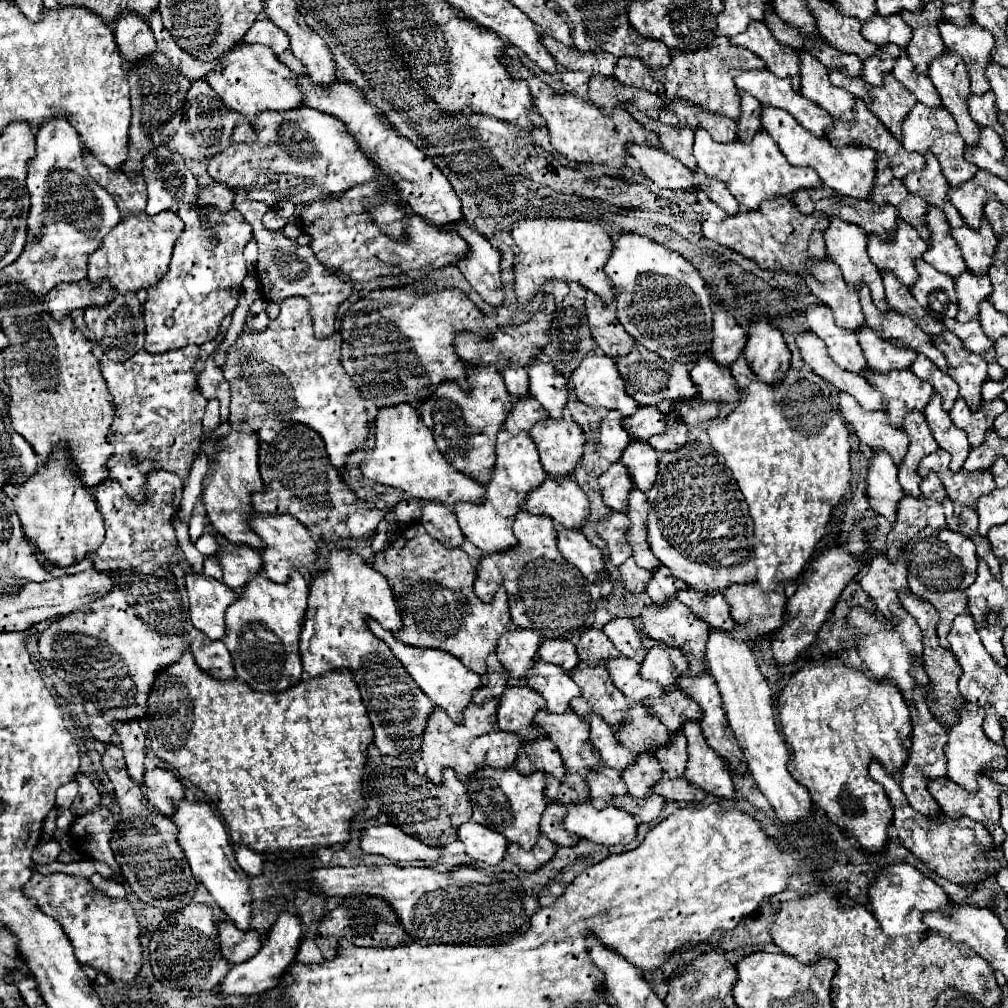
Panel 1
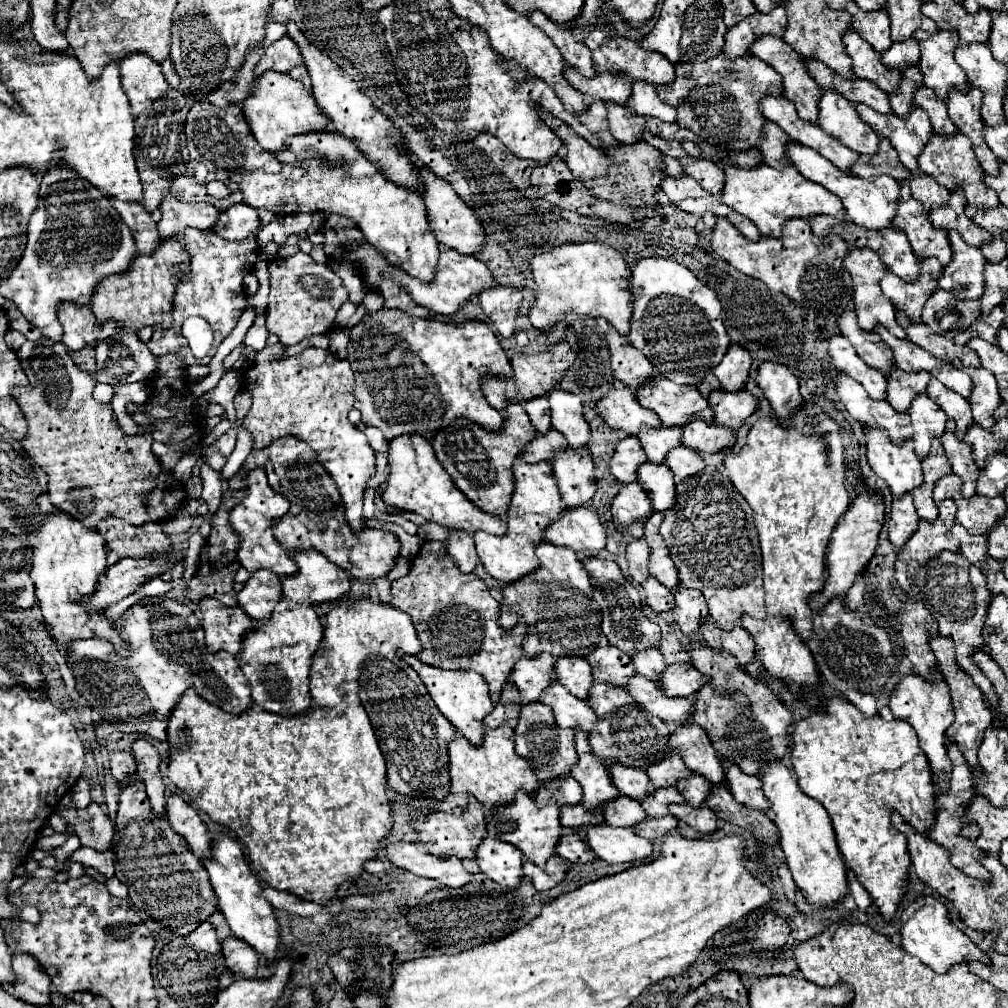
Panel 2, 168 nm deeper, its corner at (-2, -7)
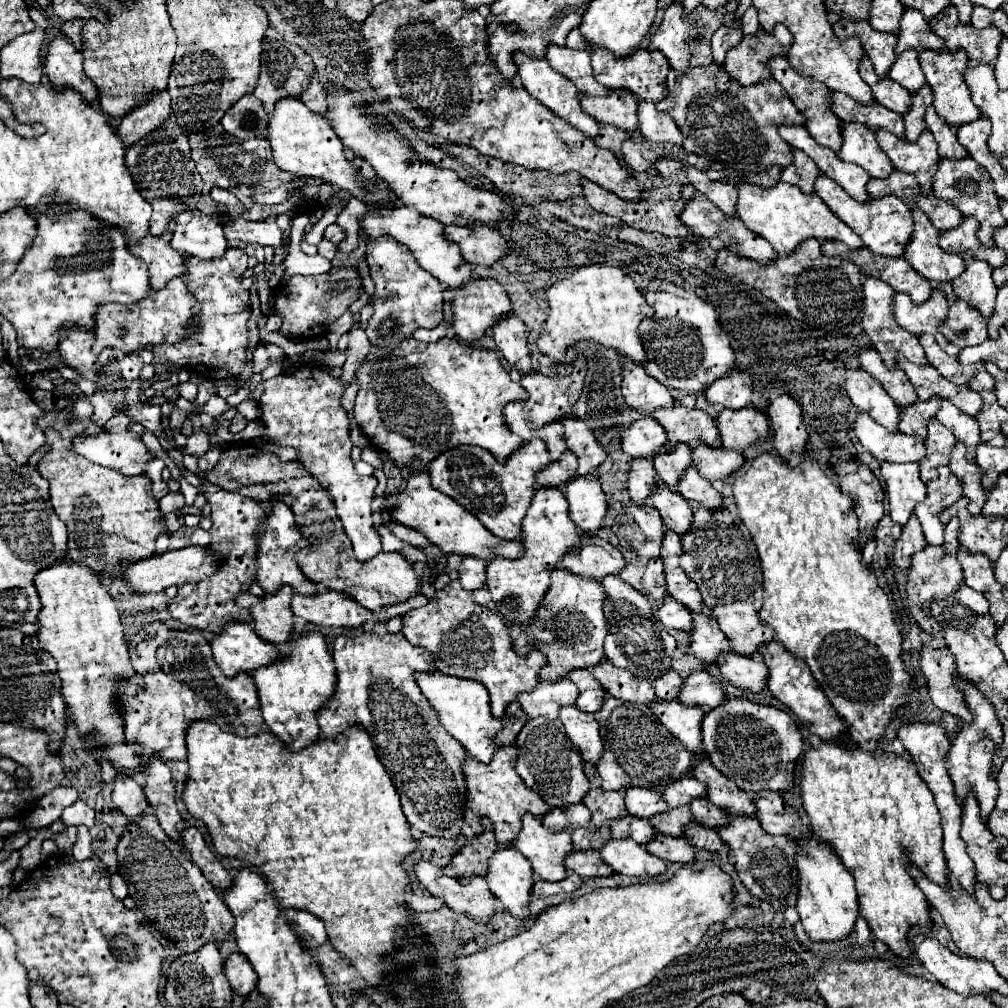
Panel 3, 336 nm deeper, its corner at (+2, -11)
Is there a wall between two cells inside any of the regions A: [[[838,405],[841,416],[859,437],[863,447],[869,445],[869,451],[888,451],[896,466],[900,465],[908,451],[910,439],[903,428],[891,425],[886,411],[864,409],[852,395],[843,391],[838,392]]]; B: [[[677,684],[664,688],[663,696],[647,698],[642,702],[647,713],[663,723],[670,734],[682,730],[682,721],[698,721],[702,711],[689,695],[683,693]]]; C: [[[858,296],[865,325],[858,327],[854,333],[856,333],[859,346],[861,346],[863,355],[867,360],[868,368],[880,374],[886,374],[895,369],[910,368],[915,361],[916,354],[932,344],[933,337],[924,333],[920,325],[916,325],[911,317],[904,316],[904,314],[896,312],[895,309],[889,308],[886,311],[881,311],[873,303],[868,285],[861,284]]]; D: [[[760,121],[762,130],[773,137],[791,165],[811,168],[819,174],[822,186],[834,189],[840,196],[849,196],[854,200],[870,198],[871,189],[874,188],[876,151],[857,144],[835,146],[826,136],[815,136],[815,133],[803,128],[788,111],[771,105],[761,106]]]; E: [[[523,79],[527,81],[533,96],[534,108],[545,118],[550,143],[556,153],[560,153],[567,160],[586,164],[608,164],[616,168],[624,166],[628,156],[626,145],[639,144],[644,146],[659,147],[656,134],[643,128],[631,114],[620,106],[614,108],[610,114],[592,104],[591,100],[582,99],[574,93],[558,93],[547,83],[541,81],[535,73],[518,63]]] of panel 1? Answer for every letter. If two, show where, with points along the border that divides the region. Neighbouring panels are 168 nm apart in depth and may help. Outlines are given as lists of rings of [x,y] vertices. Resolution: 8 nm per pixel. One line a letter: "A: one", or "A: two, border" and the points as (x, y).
A: one
B: one
C: two, border (865, 324), (884, 339), (893, 340), (917, 352)
D: one
E: one

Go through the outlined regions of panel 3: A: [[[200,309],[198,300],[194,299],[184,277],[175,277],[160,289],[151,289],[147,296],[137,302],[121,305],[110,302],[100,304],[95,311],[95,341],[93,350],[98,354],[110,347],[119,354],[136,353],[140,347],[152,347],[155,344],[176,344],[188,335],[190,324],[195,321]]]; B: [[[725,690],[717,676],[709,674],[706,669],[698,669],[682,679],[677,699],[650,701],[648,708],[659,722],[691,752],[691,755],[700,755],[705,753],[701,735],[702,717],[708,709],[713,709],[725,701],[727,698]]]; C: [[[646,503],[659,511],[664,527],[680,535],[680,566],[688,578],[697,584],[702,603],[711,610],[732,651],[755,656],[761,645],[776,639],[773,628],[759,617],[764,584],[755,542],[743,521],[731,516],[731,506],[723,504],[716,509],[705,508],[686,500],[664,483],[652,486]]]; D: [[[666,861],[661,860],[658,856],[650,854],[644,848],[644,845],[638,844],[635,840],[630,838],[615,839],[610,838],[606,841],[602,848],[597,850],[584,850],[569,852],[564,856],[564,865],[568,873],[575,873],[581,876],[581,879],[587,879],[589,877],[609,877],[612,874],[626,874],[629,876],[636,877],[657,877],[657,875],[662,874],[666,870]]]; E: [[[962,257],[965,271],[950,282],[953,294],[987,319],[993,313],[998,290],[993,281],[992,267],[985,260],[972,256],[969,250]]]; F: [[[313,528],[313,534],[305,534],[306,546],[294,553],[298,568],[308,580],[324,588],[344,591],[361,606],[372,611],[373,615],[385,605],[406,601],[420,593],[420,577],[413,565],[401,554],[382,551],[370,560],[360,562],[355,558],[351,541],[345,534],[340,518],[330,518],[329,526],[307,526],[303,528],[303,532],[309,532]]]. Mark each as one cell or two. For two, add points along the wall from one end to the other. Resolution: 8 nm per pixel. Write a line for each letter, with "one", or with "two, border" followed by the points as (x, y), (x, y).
A: one
B: two, border (676, 699), (686, 705), (701, 705), (706, 710)
C: two, border (693, 503), (688, 530), (679, 534)
D: two, border (598, 851), (597, 854), (614, 871)
E: one
F: one

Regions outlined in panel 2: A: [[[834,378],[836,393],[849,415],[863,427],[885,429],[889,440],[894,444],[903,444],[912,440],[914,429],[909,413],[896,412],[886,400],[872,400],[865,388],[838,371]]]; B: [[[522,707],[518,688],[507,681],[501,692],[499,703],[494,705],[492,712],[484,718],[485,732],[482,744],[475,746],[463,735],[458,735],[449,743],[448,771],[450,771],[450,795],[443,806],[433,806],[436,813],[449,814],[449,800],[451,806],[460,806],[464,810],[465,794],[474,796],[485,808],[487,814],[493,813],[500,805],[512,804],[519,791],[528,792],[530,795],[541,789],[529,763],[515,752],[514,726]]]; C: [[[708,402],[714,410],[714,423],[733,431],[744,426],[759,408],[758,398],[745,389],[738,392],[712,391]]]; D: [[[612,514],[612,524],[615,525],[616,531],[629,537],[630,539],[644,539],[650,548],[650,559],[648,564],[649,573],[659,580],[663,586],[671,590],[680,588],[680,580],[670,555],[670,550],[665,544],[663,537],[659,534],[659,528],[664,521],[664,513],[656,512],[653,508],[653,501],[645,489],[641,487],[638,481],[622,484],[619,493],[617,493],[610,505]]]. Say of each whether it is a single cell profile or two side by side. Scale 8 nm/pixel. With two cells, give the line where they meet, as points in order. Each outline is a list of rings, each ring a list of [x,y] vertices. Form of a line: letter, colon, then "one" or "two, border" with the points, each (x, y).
A: one
B: two, border (513, 724), (504, 722), (494, 728), (486, 728)
C: one
D: two, border (653, 510), (644, 522), (644, 538)

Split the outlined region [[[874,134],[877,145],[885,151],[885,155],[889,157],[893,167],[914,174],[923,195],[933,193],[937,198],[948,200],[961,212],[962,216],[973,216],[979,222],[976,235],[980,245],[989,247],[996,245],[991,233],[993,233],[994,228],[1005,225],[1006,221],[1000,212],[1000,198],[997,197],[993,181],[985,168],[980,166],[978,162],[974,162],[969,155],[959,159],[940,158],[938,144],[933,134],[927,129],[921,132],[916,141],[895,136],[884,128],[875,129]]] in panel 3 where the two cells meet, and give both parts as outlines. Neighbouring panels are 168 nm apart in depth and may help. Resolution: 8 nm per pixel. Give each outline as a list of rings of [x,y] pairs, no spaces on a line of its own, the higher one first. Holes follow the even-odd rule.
[[[884,128],[875,129],[874,134],[877,145],[885,151],[893,167],[914,174],[923,195],[932,193],[934,169],[940,160],[933,134],[925,129],[916,141],[895,136]]]
[[[969,155],[959,159],[940,158],[937,161],[936,169],[934,169],[931,187],[933,195],[937,198],[948,200],[961,212],[962,216],[973,216],[979,222],[976,235],[980,245],[989,247],[996,245],[991,233],[993,233],[994,228],[1005,225],[1006,221],[1000,212],[1000,198],[997,197],[993,181],[985,168],[980,166],[978,162],[974,162]]]

